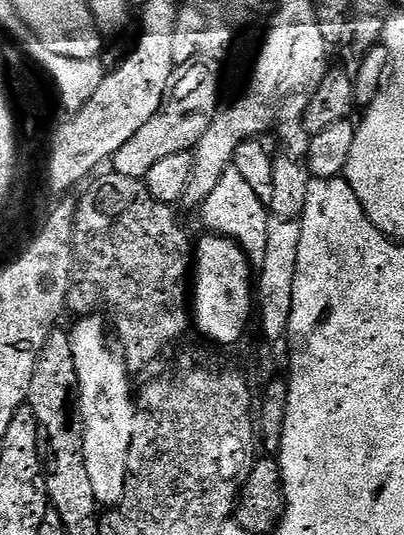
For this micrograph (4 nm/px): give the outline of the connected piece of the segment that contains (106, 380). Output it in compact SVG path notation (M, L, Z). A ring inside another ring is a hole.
M87 314L76 322L72 328L69 328L71 337L71 345L73 346L73 362L77 366L77 378L79 379L79 409L81 410L81 418L83 419L83 453L85 454L85 471L89 474L89 479L93 482L93 494L97 498L100 506L117 506L123 500L125 494L125 486L127 485L127 463L129 462L129 446L133 442L133 422L135 421L136 401L133 399L133 388L131 392L132 373L127 367L126 359L118 351L111 349L111 344L107 341L108 325L105 323L104 317L99 314Z

